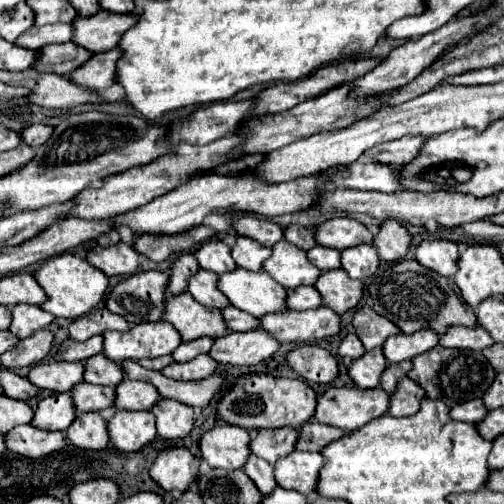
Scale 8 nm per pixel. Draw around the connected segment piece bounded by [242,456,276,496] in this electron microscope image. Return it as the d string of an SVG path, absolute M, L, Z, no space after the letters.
M258 456L248 458L248 462L244 464L242 470L248 474L248 478L258 486L258 490L264 496L270 494L272 488L276 486L276 480L274 480L274 474L272 474L272 466L268 462L264 462L262 458L258 458Z

